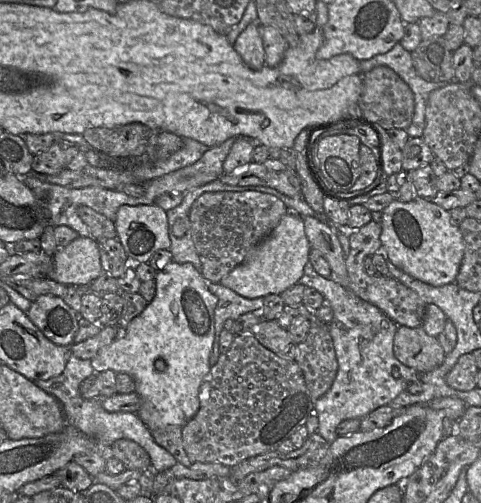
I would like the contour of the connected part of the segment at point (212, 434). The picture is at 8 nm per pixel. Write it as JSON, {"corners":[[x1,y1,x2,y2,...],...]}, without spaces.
{"corners":[[253,334,237,335,229,349,219,355,198,397,198,412,181,430,192,463,220,463,231,468,245,459,277,451,314,414,314,403,298,363,276,355]]}

